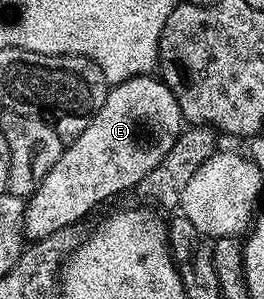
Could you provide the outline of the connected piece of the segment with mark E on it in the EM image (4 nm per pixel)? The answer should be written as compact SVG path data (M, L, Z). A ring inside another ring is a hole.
M141 74L137 78L132 78L126 82L116 83L110 89L109 94L105 97L103 108L99 108L99 112L91 120L91 124L87 124L87 128L83 128L83 132L78 138L73 139L62 149L59 160L55 164L55 168L51 168L51 172L47 172L47 176L43 180L43 184L39 186L37 191L33 193L32 198L28 199L25 204L25 237L29 240L38 238L46 238L55 232L59 232L65 226L72 226L80 223L80 218L85 218L100 202L105 202L108 198L113 198L116 194L121 194L124 190L132 191L140 182L159 165L167 156L167 152L171 152L171 148L176 144L177 138L183 129L183 119L181 109L179 108L179 100L175 100L175 96L171 92L171 88L167 88L167 84L161 81L160 77Z

